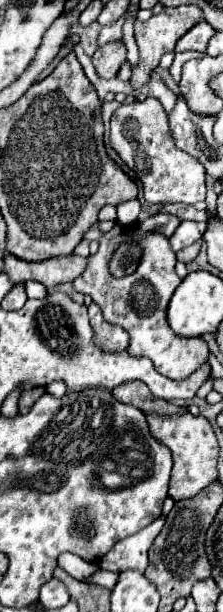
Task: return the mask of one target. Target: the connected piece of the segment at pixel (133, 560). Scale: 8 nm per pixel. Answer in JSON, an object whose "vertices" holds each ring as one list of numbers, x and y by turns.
{"vertices":[[159,516,155,522,151,522,147,528,139,530,137,534,119,540,99,560,101,570,111,570,111,572,125,572,125,570,145,572,145,568,147,568,147,550,153,544,155,536,161,532,163,524,165,524,165,516]]}

